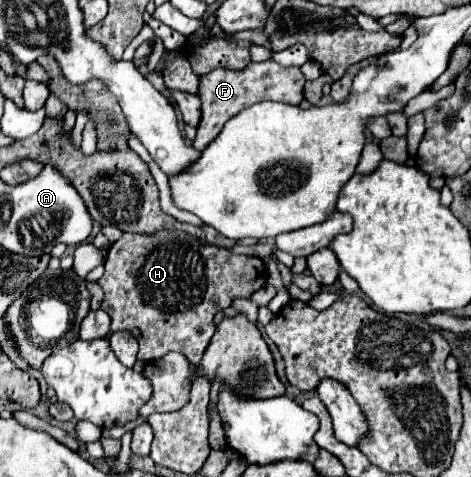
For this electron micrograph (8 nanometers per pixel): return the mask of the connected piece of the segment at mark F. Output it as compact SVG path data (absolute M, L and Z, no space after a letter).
M271 59L261 61L261 63L249 63L241 71L215 69L207 75L201 75L199 77L201 121L197 125L197 135L193 139L193 147L203 151L219 135L219 131L227 119L231 119L239 111L243 111L259 101L271 99L271 101L281 101L281 103L289 103L289 105L299 105L303 101L303 85L305 85L305 77L299 67L283 67Z

